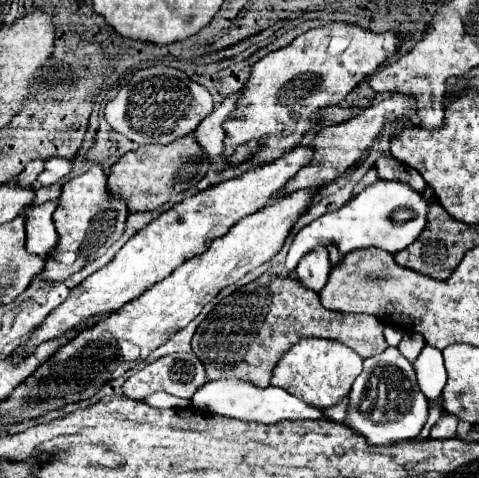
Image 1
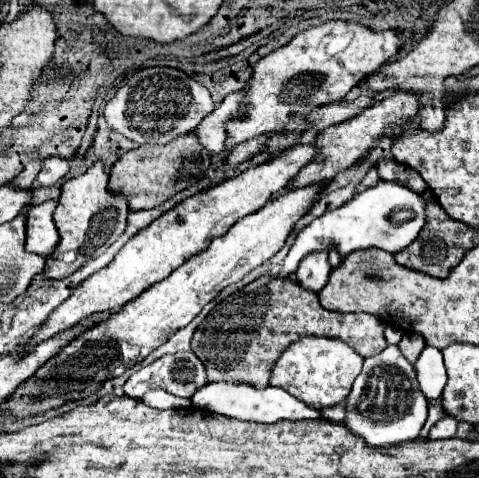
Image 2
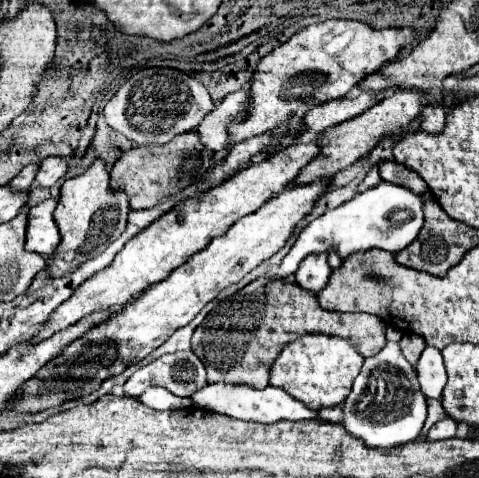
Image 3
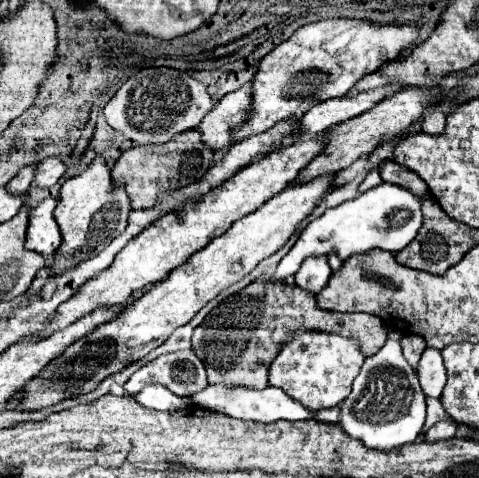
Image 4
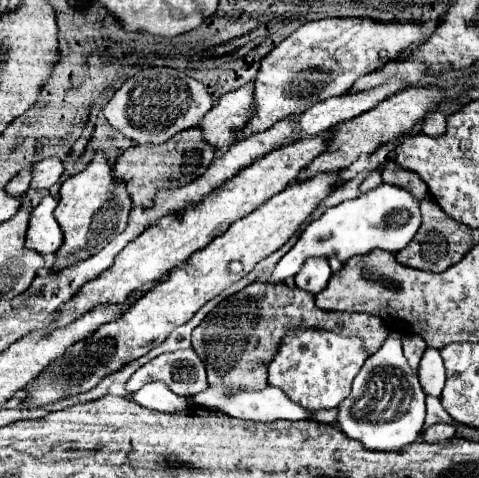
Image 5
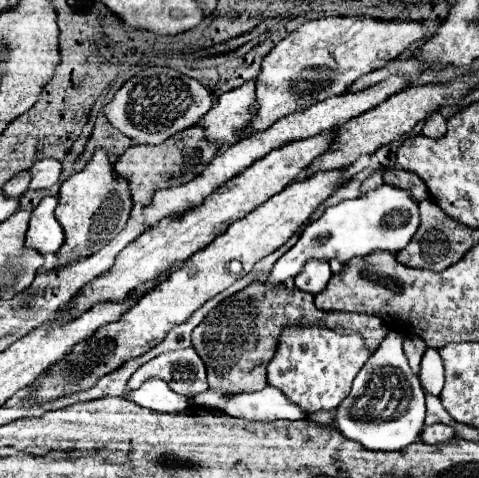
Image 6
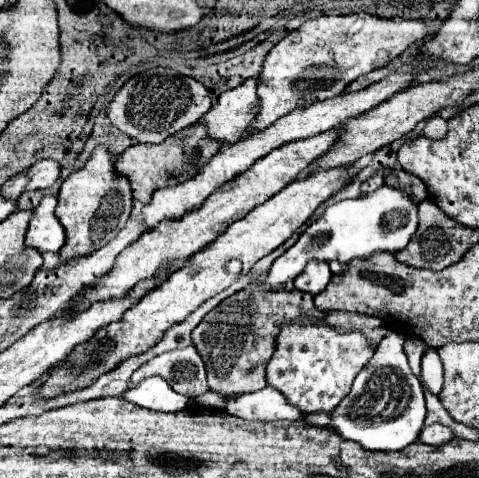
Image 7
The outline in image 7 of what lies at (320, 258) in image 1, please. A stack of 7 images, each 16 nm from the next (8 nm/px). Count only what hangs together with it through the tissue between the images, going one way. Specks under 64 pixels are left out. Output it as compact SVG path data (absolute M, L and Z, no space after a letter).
M314 262L314 264L306 264L304 272L294 280L294 286L302 292L308 292L308 294L320 294L328 282L332 278L332 272L328 268L328 264L320 264L320 262Z

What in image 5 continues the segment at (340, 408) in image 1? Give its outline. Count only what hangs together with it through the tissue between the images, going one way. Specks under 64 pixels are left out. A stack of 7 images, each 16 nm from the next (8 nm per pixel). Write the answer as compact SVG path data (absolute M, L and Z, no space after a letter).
M330 408L330 410L318 410L318 412L314 412L312 420L322 422L322 424L334 424L336 416L338 416L338 408Z

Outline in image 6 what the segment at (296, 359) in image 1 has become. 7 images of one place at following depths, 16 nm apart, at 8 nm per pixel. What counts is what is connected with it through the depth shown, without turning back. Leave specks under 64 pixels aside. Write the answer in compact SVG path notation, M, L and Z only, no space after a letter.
M312 326L286 328L274 358L268 364L268 384L280 388L306 412L332 410L348 396L352 380L370 356L368 348L364 348L364 340L356 334L344 336L340 332Z

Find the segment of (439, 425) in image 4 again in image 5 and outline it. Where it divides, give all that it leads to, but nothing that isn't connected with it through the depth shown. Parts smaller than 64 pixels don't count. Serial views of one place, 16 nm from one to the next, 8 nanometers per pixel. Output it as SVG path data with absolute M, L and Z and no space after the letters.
M438 422L438 424L430 426L430 428L422 434L422 438L424 438L426 442L430 442L430 444L442 442L442 440L450 440L450 438L454 438L454 436L456 436L456 426L454 426L454 424L446 424L446 422Z

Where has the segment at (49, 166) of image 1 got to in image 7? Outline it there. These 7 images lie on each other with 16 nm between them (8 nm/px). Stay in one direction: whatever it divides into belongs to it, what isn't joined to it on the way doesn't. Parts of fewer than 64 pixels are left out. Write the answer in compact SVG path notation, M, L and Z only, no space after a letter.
M38 160L34 166L28 168L28 190L44 190L50 188L58 178L60 178L60 170L62 166L56 160Z

